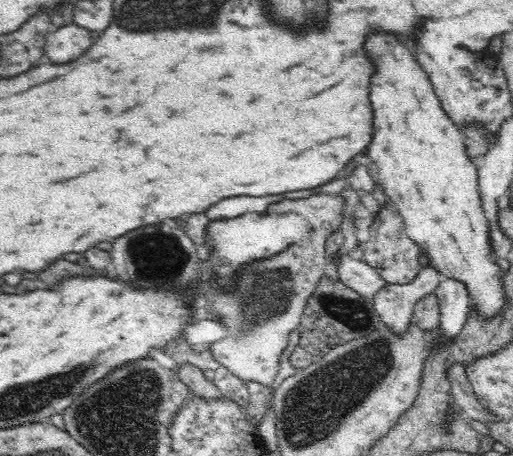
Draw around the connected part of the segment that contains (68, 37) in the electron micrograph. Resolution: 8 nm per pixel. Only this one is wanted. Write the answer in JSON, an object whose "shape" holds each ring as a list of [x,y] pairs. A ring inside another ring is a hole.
{"shape":[[[76,24],[62,27],[56,33],[46,35],[46,57],[50,57],[54,63],[72,63],[76,55],[84,55],[88,47],[96,41],[92,31]]]}

